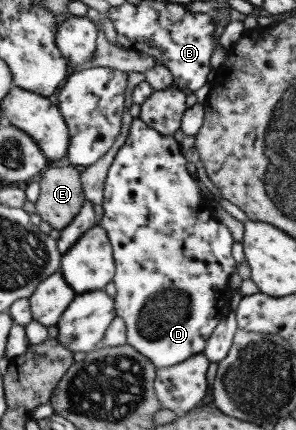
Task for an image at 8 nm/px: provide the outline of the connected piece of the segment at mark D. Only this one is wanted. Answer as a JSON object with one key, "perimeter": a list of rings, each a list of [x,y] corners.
{"perimeter":[[[140,117],[133,119],[126,142],[119,148],[116,159],[108,173],[104,202],[102,203],[104,215],[99,222],[99,225],[107,230],[114,249],[117,265],[116,280],[114,281],[117,286],[117,296],[114,298],[116,313],[118,317],[126,321],[128,344],[140,350],[158,368],[171,367],[187,361],[190,357],[203,353],[204,349],[208,347],[208,341],[211,339],[212,333],[216,331],[216,327],[221,323],[221,319],[231,314],[231,305],[229,303],[231,303],[233,295],[237,293],[237,290],[229,287],[229,279],[237,271],[238,266],[237,261],[231,255],[235,239],[233,239],[229,227],[223,225],[213,215],[215,213],[213,205],[201,193],[199,179],[189,173],[187,161],[188,158],[185,151],[174,136],[166,136],[160,131],[153,129],[152,126],[147,125]]]}

